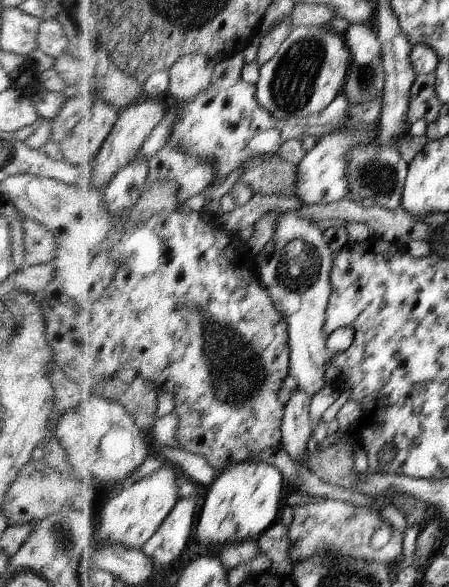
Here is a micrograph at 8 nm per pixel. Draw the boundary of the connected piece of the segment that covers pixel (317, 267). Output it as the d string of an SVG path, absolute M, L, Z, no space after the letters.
M295 210L282 213L273 239L275 252L268 258L259 257L256 265L260 280L290 323L292 379L312 396L327 387L327 366L333 357L329 351L326 325L332 292L330 271L335 255L335 251L329 248L325 233L313 222L303 219Z

